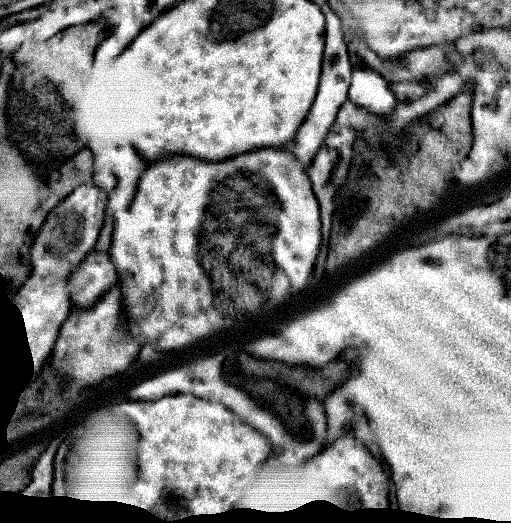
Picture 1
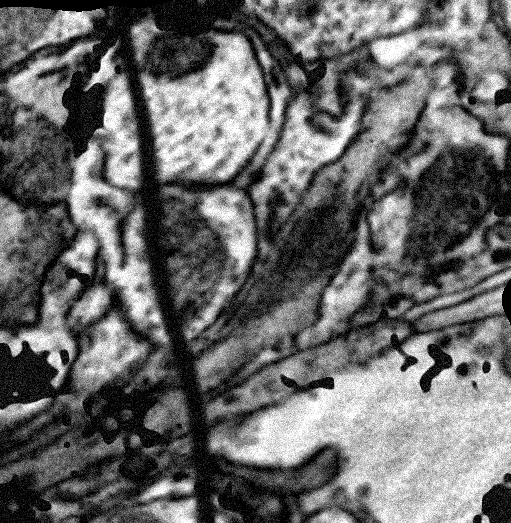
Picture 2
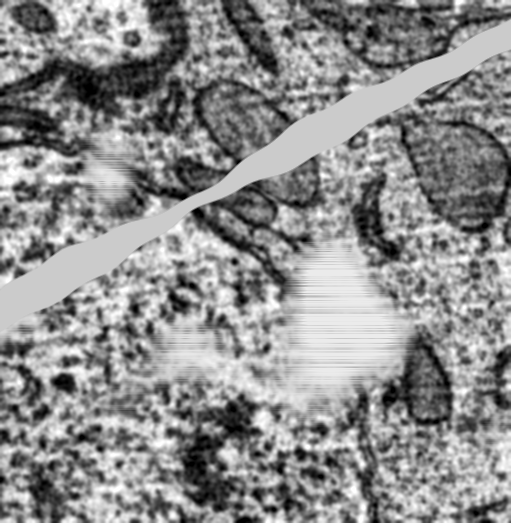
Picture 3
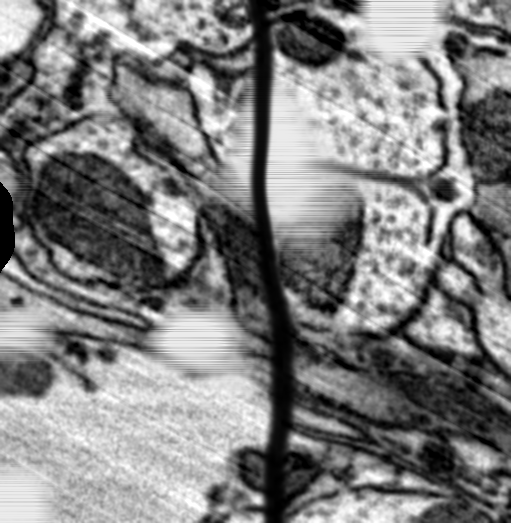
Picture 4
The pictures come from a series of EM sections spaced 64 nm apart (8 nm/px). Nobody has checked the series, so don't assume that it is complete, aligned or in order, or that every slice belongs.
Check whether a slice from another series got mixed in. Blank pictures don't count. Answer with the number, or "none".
3

